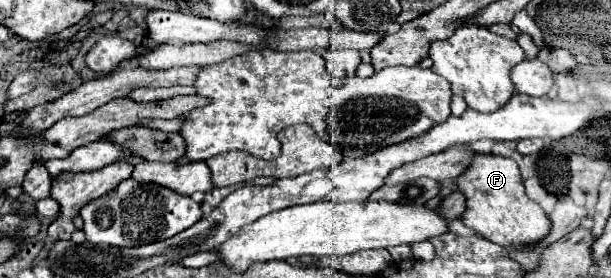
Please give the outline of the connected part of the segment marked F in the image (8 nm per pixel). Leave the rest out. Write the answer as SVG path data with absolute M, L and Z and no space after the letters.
M475 150L471 164L461 176L455 178L455 186L465 196L465 212L459 216L459 220L503 248L537 242L539 238L545 238L547 230L551 228L543 208L535 200L527 198L519 166L511 158Z

